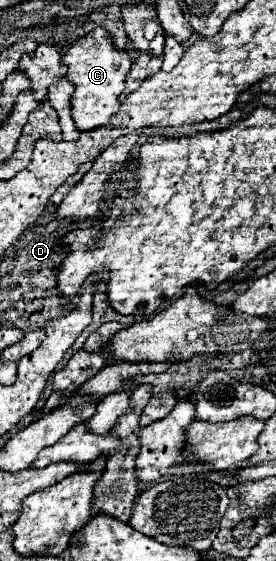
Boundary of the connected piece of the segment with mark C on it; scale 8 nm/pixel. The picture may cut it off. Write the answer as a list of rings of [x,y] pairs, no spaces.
[[[97,26],[87,36],[79,38],[63,56],[63,64],[67,64],[67,78],[75,84],[75,92],[71,98],[71,114],[75,126],[79,130],[89,130],[107,124],[107,120],[119,110],[119,94],[125,90],[125,78],[133,64],[127,50],[119,50],[115,46],[113,36]]]

